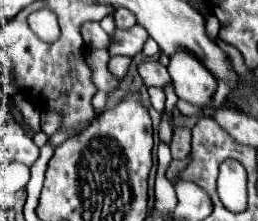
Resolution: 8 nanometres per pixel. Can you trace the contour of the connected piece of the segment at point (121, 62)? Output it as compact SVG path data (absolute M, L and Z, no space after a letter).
M123 55L111 57L111 59L109 59L109 71L111 71L115 77L125 77L125 75L127 75L127 69L129 69L129 63L131 63L129 57L123 57Z

